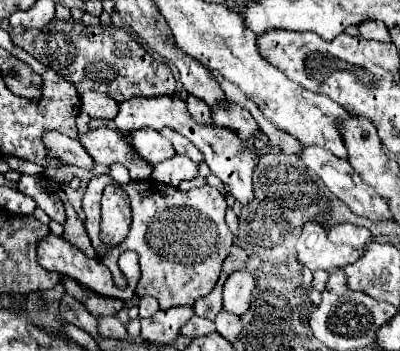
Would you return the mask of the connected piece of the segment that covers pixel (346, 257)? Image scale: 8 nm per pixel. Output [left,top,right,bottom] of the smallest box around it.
[298,224,366,272]

